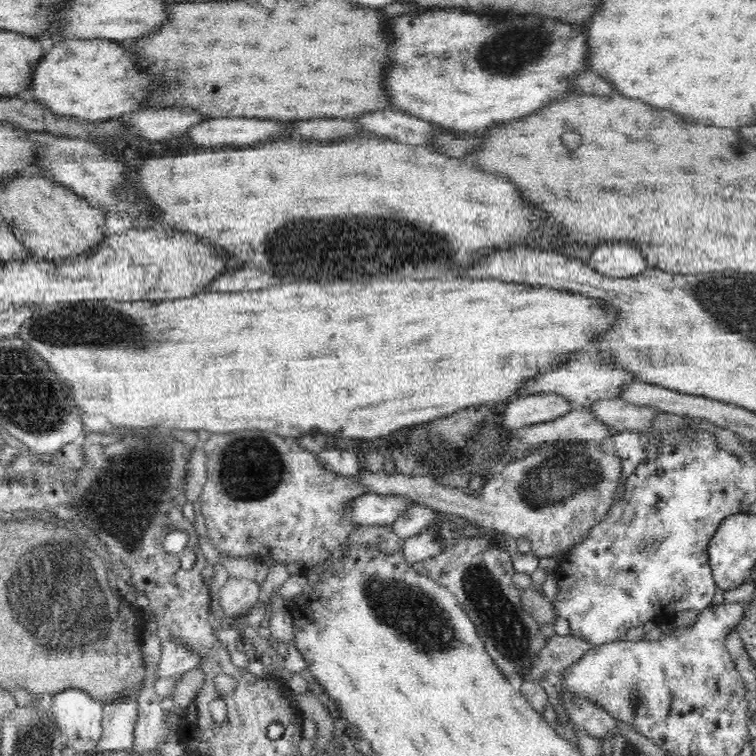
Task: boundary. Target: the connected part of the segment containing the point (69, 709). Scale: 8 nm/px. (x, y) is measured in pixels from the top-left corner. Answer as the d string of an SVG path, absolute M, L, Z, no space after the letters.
M69 689L54 696L52 709L56 721L64 735L68 737L68 746L78 751L91 751L97 746L103 735L103 716L105 703L90 697L84 690Z

